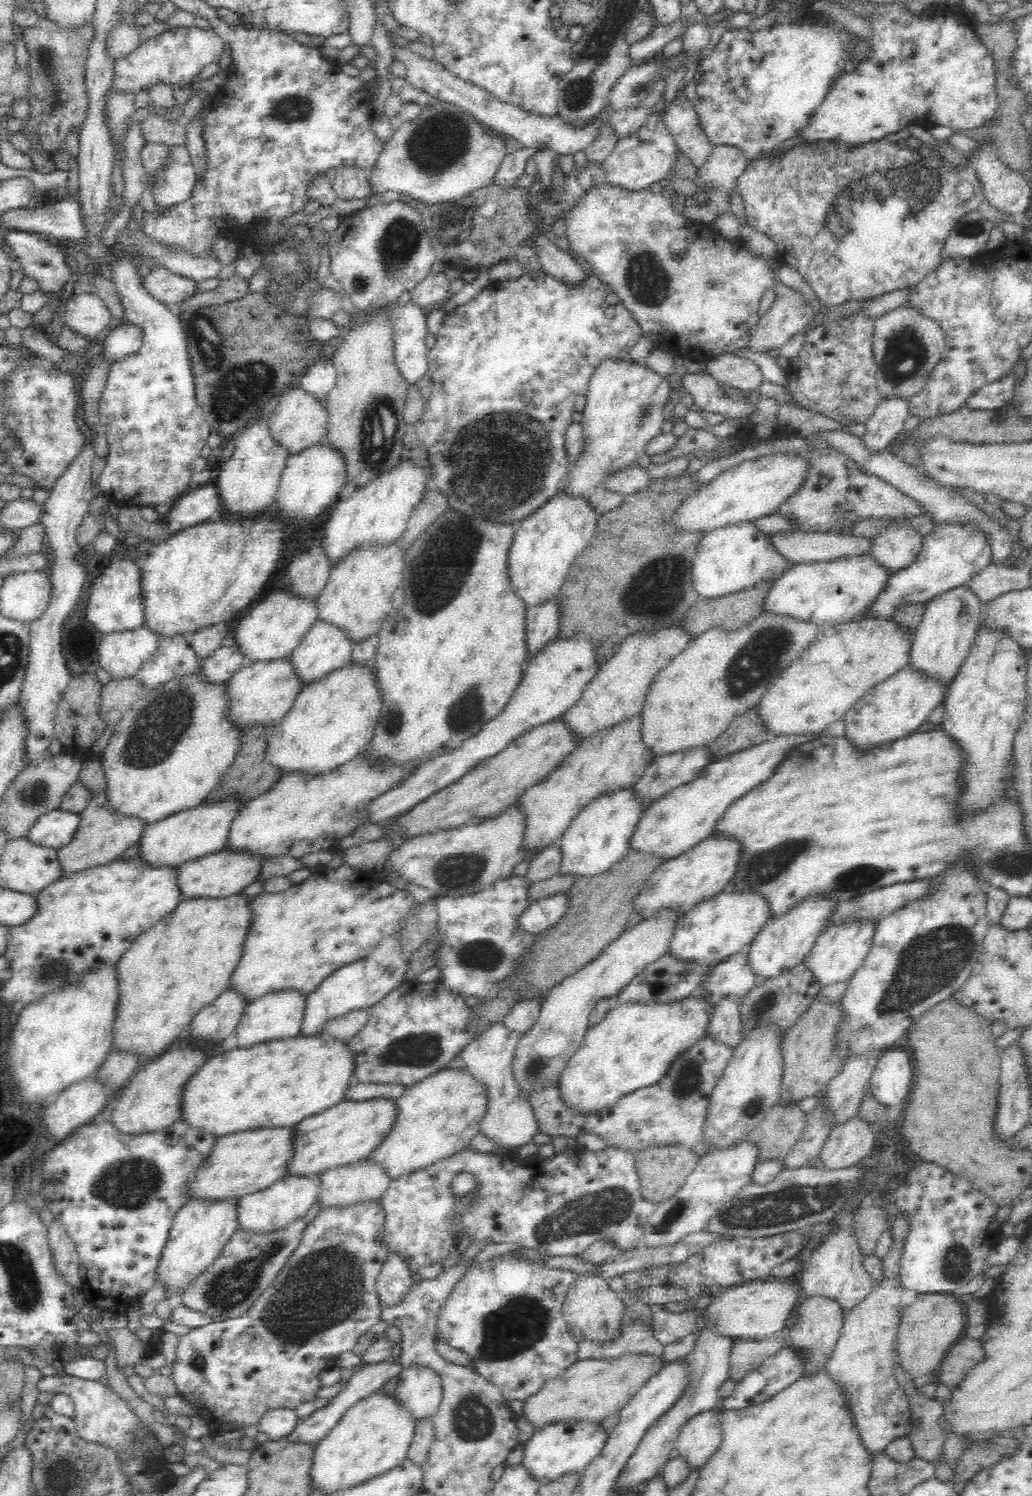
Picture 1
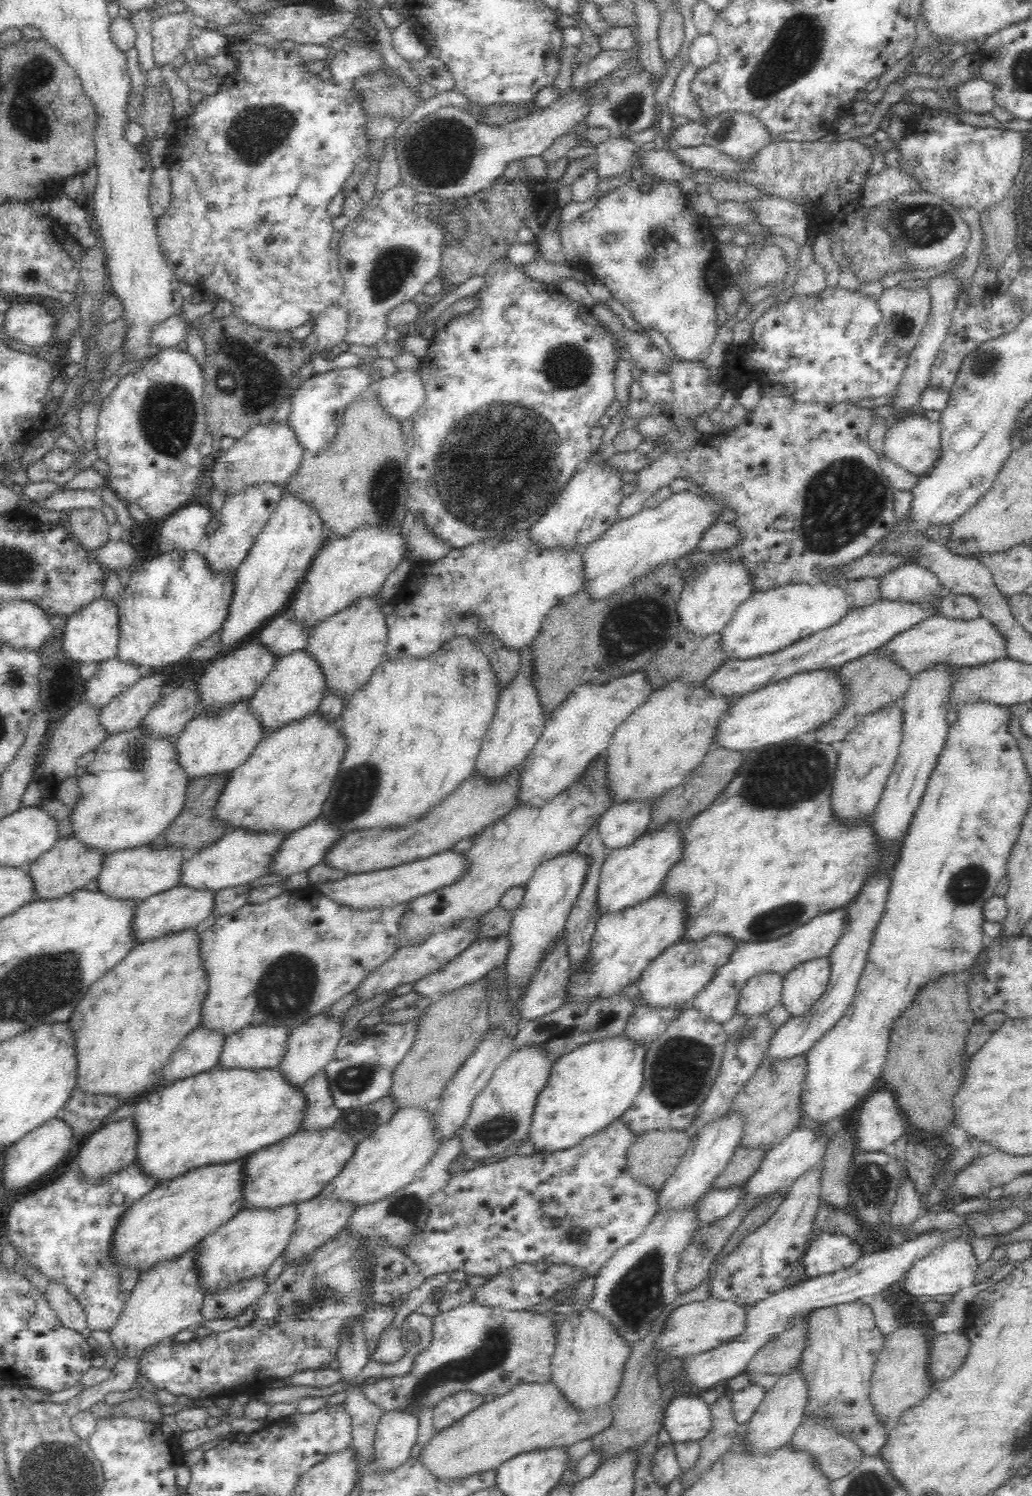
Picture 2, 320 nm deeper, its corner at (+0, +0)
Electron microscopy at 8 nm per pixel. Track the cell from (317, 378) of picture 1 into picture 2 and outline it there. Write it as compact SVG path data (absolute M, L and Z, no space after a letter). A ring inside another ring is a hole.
M363 366L361 368L332 369L324 374L315 373L301 382L300 388L294 392L292 398L288 423L298 433L298 439L307 455L315 455L327 447L335 436L341 412L364 390L368 390L375 379L376 375L368 367Z

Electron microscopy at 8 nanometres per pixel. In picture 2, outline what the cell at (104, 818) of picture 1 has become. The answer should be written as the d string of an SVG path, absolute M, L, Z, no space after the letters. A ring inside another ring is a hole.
M71 833L67 837L59 839L51 850L41 854L26 867L30 877L33 878L34 885L37 886L36 898L59 897L82 889L101 874L102 864L104 864L107 855L102 848L93 848L93 846L81 842L77 838L77 834Z

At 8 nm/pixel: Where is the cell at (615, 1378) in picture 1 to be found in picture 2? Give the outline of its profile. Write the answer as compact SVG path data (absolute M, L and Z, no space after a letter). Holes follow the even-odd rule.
M554 1381L519 1384L510 1392L497 1395L492 1401L478 1406L450 1429L436 1432L432 1440L421 1447L419 1460L438 1479L461 1479L498 1468L521 1452L554 1445L570 1446L591 1439L610 1427L613 1414L610 1403L595 1409L582 1409L568 1399Z

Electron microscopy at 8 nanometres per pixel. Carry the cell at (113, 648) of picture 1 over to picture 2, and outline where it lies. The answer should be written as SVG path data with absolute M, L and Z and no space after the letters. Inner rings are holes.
M118 656L101 660L95 666L93 675L86 680L83 699L92 705L104 706L151 669L132 661L122 661Z

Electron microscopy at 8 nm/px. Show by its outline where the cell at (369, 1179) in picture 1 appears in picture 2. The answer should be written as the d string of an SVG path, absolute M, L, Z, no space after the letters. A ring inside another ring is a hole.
M316 1195L300 1201L297 1206L298 1220L296 1228L290 1236L290 1242L283 1251L285 1264L294 1259L303 1259L312 1249L318 1248L328 1237L334 1236L339 1230L345 1229L350 1218L358 1212L360 1205L354 1201L328 1197L328 1195Z

